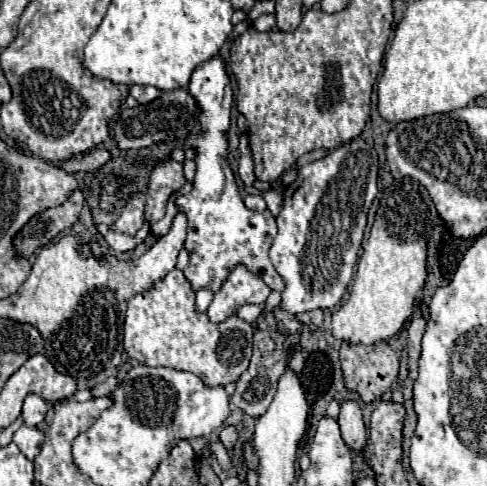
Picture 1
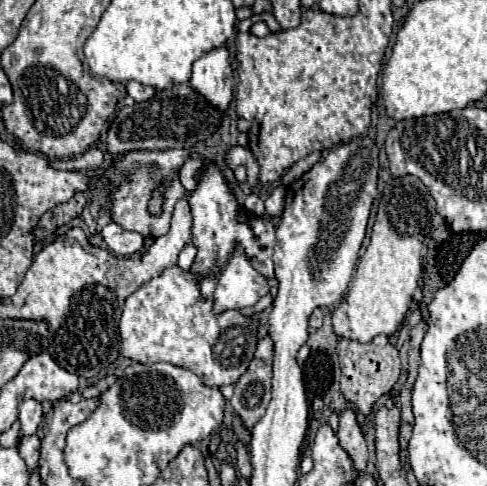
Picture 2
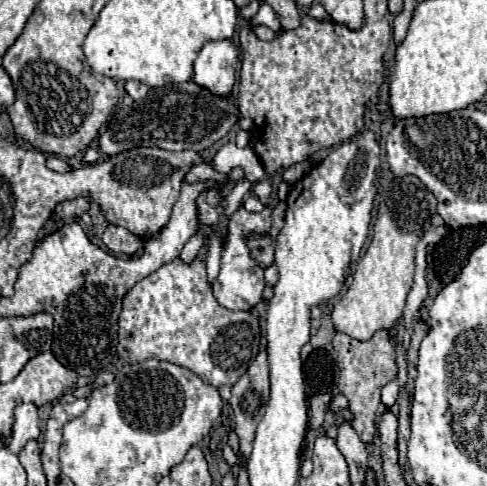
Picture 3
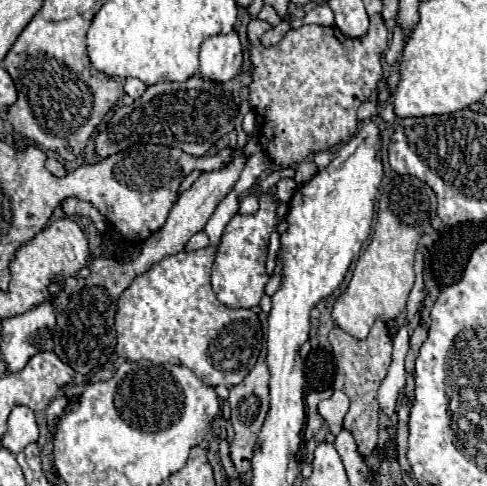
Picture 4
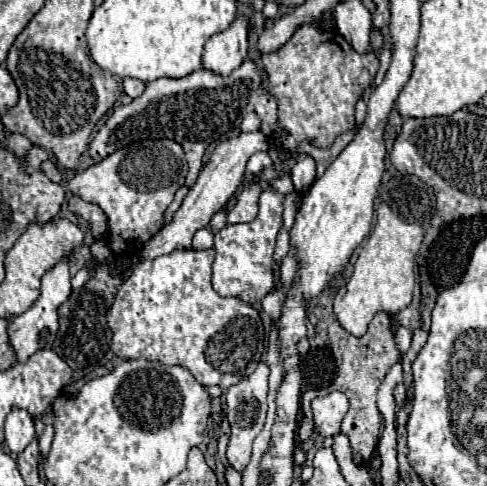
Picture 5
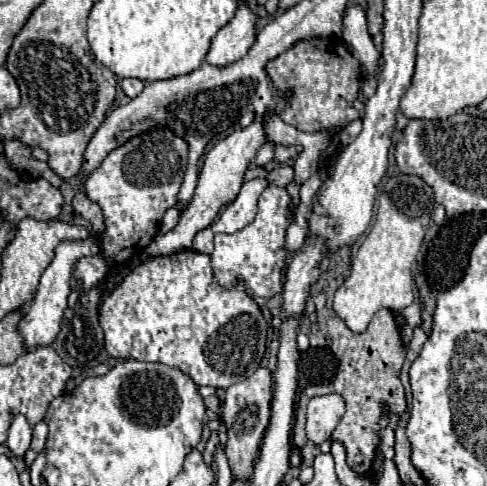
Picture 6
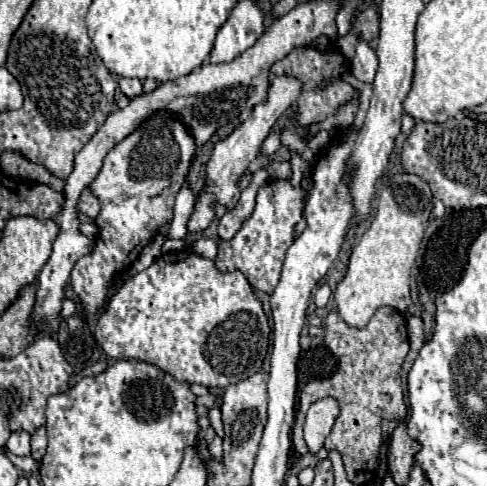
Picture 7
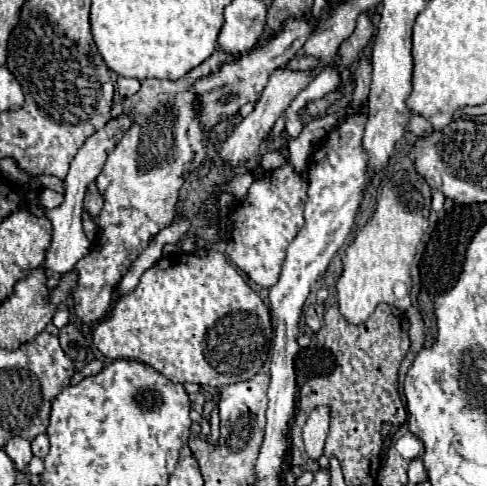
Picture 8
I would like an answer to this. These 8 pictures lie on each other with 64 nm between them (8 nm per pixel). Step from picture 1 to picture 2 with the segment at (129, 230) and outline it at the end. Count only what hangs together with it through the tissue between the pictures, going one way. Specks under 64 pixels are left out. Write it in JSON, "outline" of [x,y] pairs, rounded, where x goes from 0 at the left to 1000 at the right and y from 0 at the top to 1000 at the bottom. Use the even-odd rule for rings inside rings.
{"outline":[[[279,309],[259,317],[251,329],[234,333],[222,350],[218,362],[242,383],[234,416],[230,416],[230,453],[242,465],[251,465],[255,473],[275,473],[287,477],[296,490],[312,486],[324,490],[333,481],[345,477],[349,469],[349,449],[353,449],[353,432],[357,420],[378,403],[378,387],[366,370],[366,350],[374,346],[378,329],[386,329],[386,313],[382,309],[337,309],[337,313],[308,313],[308,309]],[[333,370],[345,370],[345,387],[341,387],[341,407],[337,407],[337,436],[329,444],[312,444],[304,436],[304,412],[312,399],[312,387],[324,383]]]}

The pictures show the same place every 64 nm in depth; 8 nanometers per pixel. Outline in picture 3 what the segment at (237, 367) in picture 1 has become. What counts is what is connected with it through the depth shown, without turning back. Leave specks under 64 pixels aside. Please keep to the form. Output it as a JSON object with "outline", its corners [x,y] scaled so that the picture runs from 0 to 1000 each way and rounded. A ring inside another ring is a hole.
{"outline":[[[415,510],[394,543],[378,543],[370,531],[337,543],[312,568],[287,576],[255,609],[251,646],[242,658],[242,728],[271,745],[296,745],[320,737],[378,753],[402,774],[411,774],[423,790],[448,798],[460,790],[464,794],[485,790],[485,782],[509,761],[513,745],[526,737],[534,716],[534,675],[530,675],[530,654],[517,642],[476,642],[444,621],[435,593],[423,580],[423,543],[415,535],[423,519],[427,514]]]}

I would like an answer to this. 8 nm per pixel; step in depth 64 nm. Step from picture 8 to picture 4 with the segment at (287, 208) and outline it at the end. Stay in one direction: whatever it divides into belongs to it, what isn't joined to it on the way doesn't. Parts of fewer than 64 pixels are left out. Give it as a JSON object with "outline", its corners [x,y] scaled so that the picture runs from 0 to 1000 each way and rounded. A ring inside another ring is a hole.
{"outline":[[[534,399],[534,432],[526,440],[480,440],[468,457],[435,551],[435,593],[448,617],[468,634],[522,634],[542,609],[550,580],[546,527],[550,494],[567,465],[567,412],[554,399]]]}

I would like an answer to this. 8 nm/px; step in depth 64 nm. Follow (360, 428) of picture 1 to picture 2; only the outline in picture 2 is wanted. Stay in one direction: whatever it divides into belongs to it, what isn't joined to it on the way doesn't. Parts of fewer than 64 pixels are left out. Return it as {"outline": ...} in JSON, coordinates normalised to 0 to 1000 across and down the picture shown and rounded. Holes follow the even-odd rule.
{"outline":[[[715,840],[715,844],[706,844],[698,852],[694,901],[698,901],[698,918],[723,938],[727,963],[731,967],[747,967],[752,963],[752,947],[756,947],[756,926],[752,926],[747,893],[743,893],[743,885],[735,877],[731,848],[723,840]]]}

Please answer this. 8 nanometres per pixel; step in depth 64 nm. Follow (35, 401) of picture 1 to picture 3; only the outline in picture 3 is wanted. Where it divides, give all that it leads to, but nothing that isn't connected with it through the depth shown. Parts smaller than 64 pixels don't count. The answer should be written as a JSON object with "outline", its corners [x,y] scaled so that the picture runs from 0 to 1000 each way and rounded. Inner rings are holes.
{"outline":[[[37,831],[33,835],[33,868],[25,877],[25,909],[16,918],[21,930],[37,934],[57,905],[74,905],[82,897],[82,860],[78,840],[70,831]]]}

